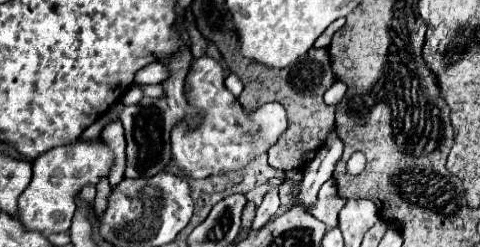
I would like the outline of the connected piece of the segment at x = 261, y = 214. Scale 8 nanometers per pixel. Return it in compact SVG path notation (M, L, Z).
M278 178L268 180L270 192L264 196L264 202L261 203L256 212L255 220L252 224L253 231L262 228L262 226L270 220L270 216L276 214L276 210L278 210L278 206L280 206L280 200L278 200L278 186L280 186L280 182L282 182L282 180L278 180Z

